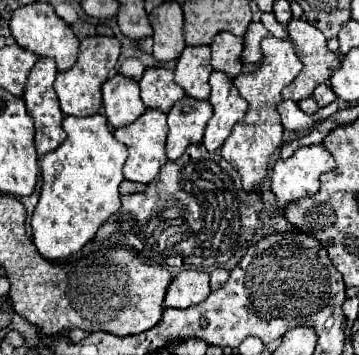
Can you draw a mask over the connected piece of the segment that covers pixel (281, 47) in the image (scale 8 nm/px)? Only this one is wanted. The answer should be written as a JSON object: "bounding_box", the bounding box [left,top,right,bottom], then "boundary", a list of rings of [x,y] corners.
{"bounding_box":[221,36,303,192],"boundary":[[[275,36],[263,38],[261,54],[263,54],[261,64],[253,72],[239,74],[233,80],[239,94],[249,102],[249,110],[245,118],[239,120],[239,124],[235,124],[229,140],[221,148],[221,156],[241,174],[245,192],[259,192],[261,184],[267,180],[269,160],[283,142],[283,126],[281,126],[279,112],[277,112],[279,102],[283,100],[281,90],[283,86],[291,84],[303,68],[299,54],[295,50],[295,44],[289,36],[287,38],[275,38]]]}

